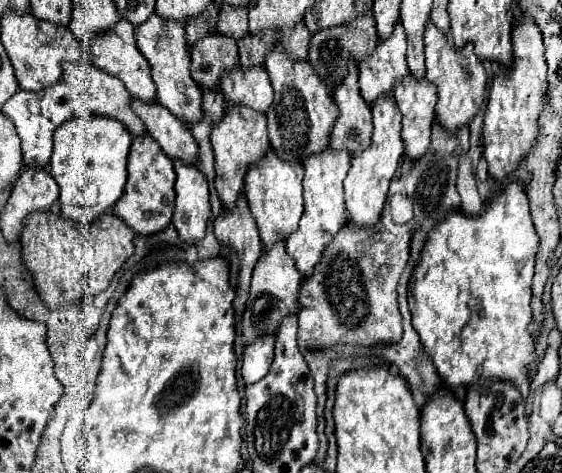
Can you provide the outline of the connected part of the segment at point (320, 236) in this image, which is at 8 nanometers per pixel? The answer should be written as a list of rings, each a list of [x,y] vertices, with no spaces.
[[[328,147],[324,153],[316,155],[316,157],[308,157],[304,161],[304,215],[300,219],[298,231],[290,235],[290,239],[286,241],[286,253],[294,259],[294,265],[298,267],[300,275],[306,279],[310,277],[310,273],[314,273],[314,265],[318,265],[320,257],[322,257],[322,249],[326,249],[326,243],[330,243],[338,229],[342,229],[342,225],[346,223],[346,207],[344,207],[344,191],[342,191],[342,183],[346,179],[350,167],[350,155],[346,151],[338,151],[332,153],[332,149]]]

